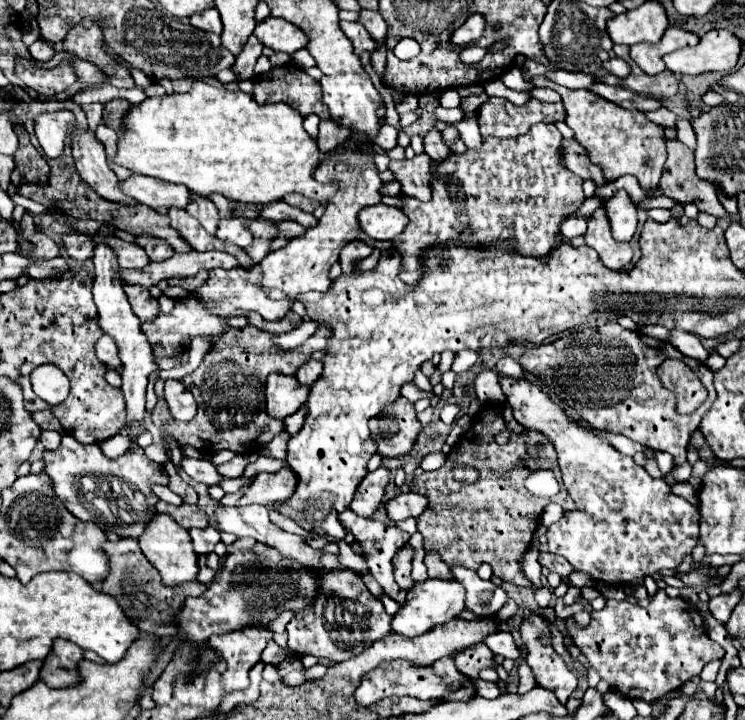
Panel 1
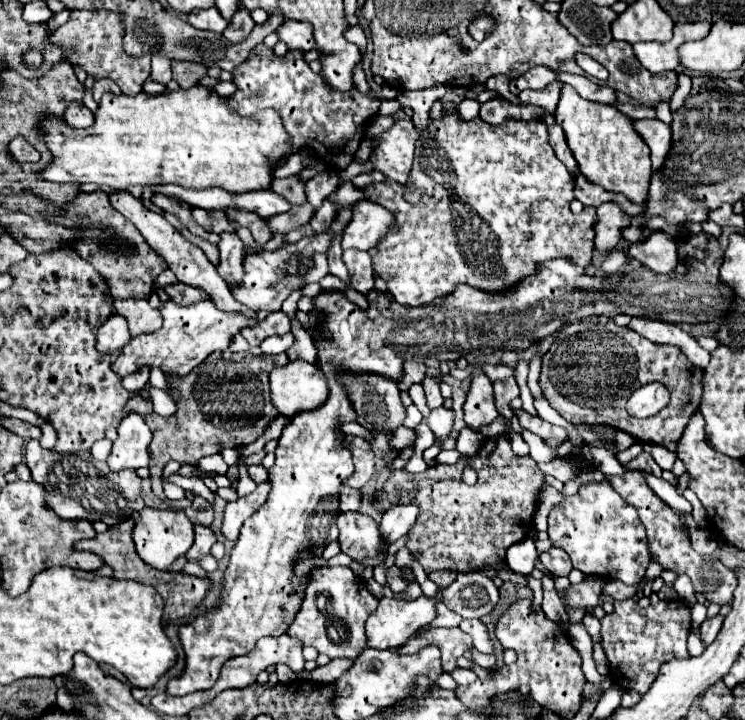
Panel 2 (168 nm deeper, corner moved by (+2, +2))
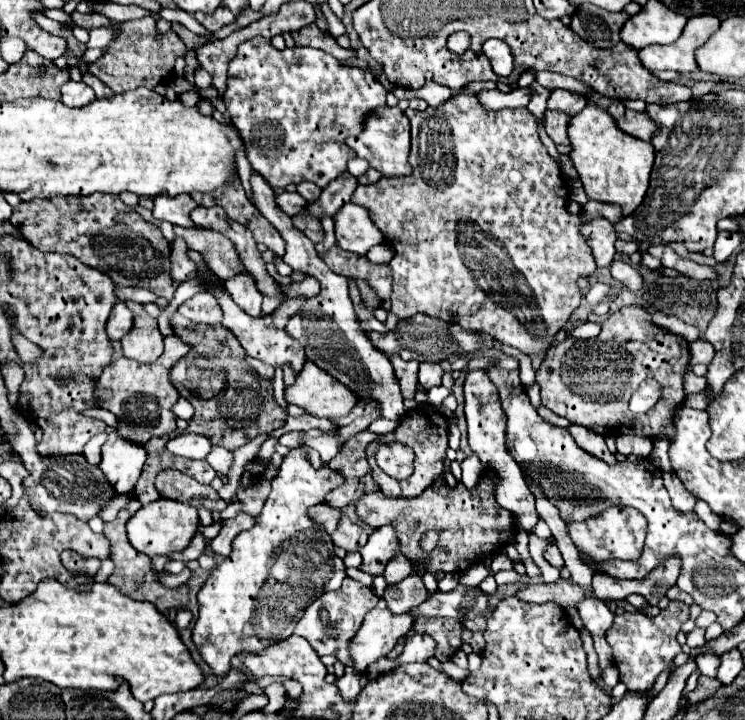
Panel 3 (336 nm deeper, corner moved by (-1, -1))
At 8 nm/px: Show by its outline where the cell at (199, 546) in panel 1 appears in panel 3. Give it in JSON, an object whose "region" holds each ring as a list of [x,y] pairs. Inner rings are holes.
{"region":[[[195,534],[193,542],[189,542],[189,546],[185,550],[181,550],[181,554],[171,554],[169,558],[171,560],[181,560],[181,562],[195,560],[195,558],[199,558],[205,552],[205,546],[207,546],[207,540],[201,534]]]}

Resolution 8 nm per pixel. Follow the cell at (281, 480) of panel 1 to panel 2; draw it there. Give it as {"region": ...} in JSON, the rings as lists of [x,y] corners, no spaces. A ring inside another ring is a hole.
{"region":[[[264,481],[250,495],[244,495],[244,497],[238,497],[238,501],[226,503],[224,523],[222,523],[222,533],[226,535],[226,539],[230,539],[230,541],[238,539],[238,531],[240,531],[242,523],[266,501],[268,489],[270,489],[270,481]]]}

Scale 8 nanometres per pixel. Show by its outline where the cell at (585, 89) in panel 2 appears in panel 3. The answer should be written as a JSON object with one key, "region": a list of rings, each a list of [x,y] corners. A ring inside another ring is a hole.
{"region":[[[541,72],[541,74],[535,74],[535,80],[549,88],[549,90],[555,90],[555,88],[565,88],[565,90],[573,90],[573,92],[579,92],[579,94],[585,94],[589,88],[579,82],[579,80],[573,80],[569,76],[561,76],[561,74],[553,74],[553,72]]]}

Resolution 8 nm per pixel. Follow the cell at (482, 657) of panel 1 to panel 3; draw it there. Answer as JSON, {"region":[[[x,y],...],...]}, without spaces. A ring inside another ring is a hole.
{"region":[[[417,618],[413,630],[417,634],[429,634],[437,642],[437,658],[447,662],[461,648],[461,624],[447,618]]]}

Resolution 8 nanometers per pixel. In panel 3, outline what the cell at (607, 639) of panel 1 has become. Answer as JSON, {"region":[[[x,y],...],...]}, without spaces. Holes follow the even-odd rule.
{"region":[[[669,602],[655,618],[647,618],[637,612],[623,612],[615,616],[613,626],[607,632],[607,642],[613,648],[613,660],[619,668],[621,682],[629,690],[649,690],[655,678],[671,666],[671,660],[681,652],[677,634],[681,624],[689,618],[689,606],[683,602]]]}

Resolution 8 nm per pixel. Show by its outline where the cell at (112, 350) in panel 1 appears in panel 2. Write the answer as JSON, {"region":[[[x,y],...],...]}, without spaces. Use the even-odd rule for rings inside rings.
{"region":[[[112,313],[110,319],[100,327],[98,335],[96,335],[96,347],[102,353],[118,353],[122,351],[122,347],[130,341],[130,333],[128,333],[128,323],[126,319],[122,319],[122,315]]]}

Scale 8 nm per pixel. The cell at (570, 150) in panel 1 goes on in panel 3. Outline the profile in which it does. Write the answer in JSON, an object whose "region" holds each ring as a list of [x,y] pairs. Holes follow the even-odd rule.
{"region":[[[545,110],[545,130],[555,144],[569,144],[567,126],[569,114],[561,114],[561,110]]]}

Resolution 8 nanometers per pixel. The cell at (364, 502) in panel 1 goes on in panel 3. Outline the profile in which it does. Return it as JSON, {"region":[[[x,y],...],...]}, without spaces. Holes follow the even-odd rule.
{"region":[[[317,504],[313,508],[309,508],[309,516],[313,516],[315,522],[319,522],[319,526],[327,532],[327,534],[333,534],[335,526],[337,526],[337,516],[341,516],[343,512],[341,510],[335,510],[335,508],[329,508],[327,504]]]}

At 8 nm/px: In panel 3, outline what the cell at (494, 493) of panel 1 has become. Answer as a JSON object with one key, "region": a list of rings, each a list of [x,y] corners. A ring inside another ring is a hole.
{"region":[[[443,476],[437,478],[433,486],[429,486],[421,496],[415,498],[391,498],[385,496],[383,492],[363,494],[355,502],[355,510],[359,520],[371,528],[381,528],[391,524],[397,534],[399,548],[405,556],[409,556],[409,560],[419,558],[419,538],[425,532],[429,530],[439,532],[439,546],[431,552],[427,564],[427,570],[433,574],[439,570],[457,572],[457,574],[465,572],[471,564],[479,562],[483,556],[499,554],[499,550],[505,548],[505,544],[513,538],[515,532],[513,516],[505,508],[497,506],[493,498],[485,496],[483,492],[471,494],[471,490],[465,490],[459,482],[455,486],[449,486]],[[441,548],[447,548],[449,554],[441,552]]]}

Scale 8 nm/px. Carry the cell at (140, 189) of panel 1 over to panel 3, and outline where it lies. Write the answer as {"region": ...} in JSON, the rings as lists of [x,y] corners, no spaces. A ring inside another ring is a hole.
{"region":[[[283,192],[281,196],[277,196],[277,204],[287,216],[297,216],[307,208],[309,202],[299,192]]]}

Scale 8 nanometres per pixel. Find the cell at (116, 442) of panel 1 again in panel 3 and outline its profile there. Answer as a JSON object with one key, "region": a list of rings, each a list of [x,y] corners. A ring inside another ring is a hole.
{"region":[[[101,432],[101,434],[95,434],[95,436],[85,444],[83,454],[85,454],[85,458],[87,458],[89,464],[97,464],[97,462],[99,462],[99,458],[101,458],[101,446],[105,444],[105,440],[107,440],[107,434]]]}

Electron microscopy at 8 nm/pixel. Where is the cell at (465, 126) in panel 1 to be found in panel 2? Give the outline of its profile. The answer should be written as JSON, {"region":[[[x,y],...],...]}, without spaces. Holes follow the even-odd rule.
{"region":[[[464,99],[460,105],[458,105],[458,117],[462,121],[472,121],[478,117],[478,111],[480,111],[480,103],[474,101],[474,99]]]}

